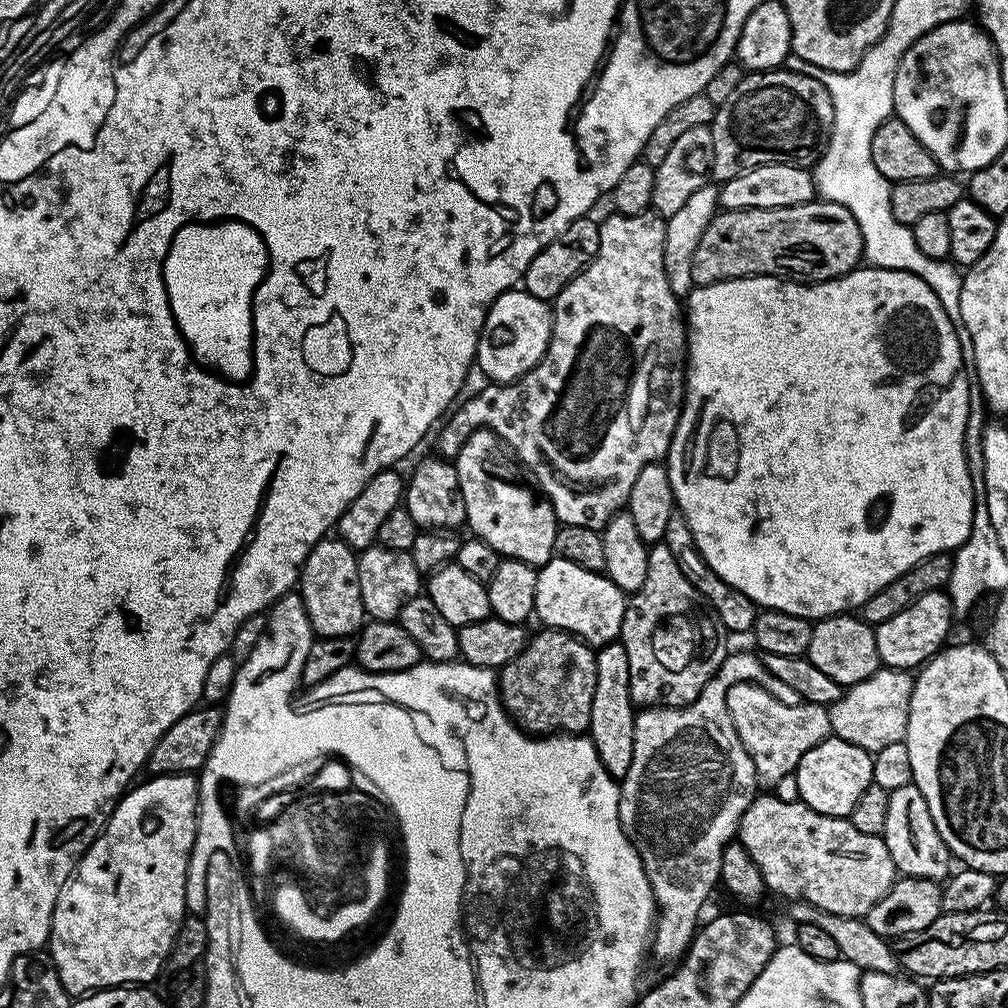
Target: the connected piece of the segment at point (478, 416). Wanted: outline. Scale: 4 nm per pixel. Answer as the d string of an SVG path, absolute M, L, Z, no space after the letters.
M651 211L637 216L611 215L600 224L598 254L564 287L562 294L558 294L551 305L552 333L543 358L519 380L511 380L508 384L485 383L485 388L477 396L470 397L464 405L461 403L443 421L444 429L441 430L440 437L436 440L437 446L440 447L439 455L444 458L454 458L466 442L466 438L470 438L470 434L474 434L480 428L490 428L497 441L505 445L508 443L512 447L513 454L526 467L532 468L537 482L540 483L539 491L543 499L549 500L552 504L554 514L561 525L586 526L597 530L603 529L604 525L627 505L630 489L634 487L640 471L647 464L663 461L667 457L668 448L672 445L672 439L680 421L680 410L686 391L686 345L688 342L686 316L682 311L681 297L676 296L674 290L670 290L670 282L666 282L666 270L662 266L665 221Z

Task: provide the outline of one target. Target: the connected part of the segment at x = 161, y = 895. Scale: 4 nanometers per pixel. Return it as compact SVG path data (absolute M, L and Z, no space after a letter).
M192 774L152 776L148 778L145 784L139 784L137 783L135 786L129 787L124 795L120 797L115 807L113 807L110 815L107 817L103 832L92 841L88 851L81 856L79 864L76 865L75 875L58 894L58 902L52 911L52 928L48 932L46 951L51 956L54 966L58 970L58 978L62 982L62 986L68 991L69 997L72 998L99 992L105 988L151 985L151 980L156 975L159 977L165 971L172 943L186 915L184 893L186 891L187 860L190 858L191 847L194 846L196 834L197 777Z

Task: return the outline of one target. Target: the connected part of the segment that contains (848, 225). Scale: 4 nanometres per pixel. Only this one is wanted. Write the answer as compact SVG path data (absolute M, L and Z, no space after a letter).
M817 198L798 206L782 206L781 208L743 208L733 212L720 210L710 222L710 226L706 226L706 234L702 234L702 242L698 242L698 250L694 250L694 285L715 284L717 280L736 280L740 276L778 276L797 282L836 280L857 267L861 263L863 255L864 239L862 238L862 230L858 230L858 222L854 222L854 214L850 214L850 210L846 210L846 206L835 204L823 198Z

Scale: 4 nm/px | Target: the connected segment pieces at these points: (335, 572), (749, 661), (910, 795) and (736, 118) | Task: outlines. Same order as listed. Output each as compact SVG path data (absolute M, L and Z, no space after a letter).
M325 538L313 546L300 567L298 595L306 606L306 614L310 618L310 626L316 636L355 637L366 623L366 613L362 606L362 586L358 582L358 554L344 540Z
M733 651L692 704L684 708L648 706L636 714L634 759L630 761L630 770L626 770L619 785L620 826L642 862L646 883L652 887L656 913L650 952L660 960L676 962L687 952L701 923L700 911L703 910L708 895L720 884L722 854L726 846L737 839L742 814L746 814L758 795L756 767L734 730L734 722L726 706L726 694L730 686L735 684L757 684L778 702L801 703L800 695L794 689L786 686L786 682L774 678L770 670L766 670L759 655L751 656L748 652Z
M911 783L898 786L898 790L888 793L888 797L890 807L886 809L883 837L886 850L890 850L890 858L894 858L897 873L937 882L947 880L953 867L951 864L954 864L954 857L949 852L946 842L942 842L942 834L938 834L934 818L930 818L930 806L926 798L922 798L922 790L918 790L918 786Z
M784 71L748 72L730 93L730 98L718 105L710 125L713 181L729 180L763 164L812 166L826 150L834 126L834 106L826 86L822 86L822 82L810 74L804 73L803 76L800 72Z

